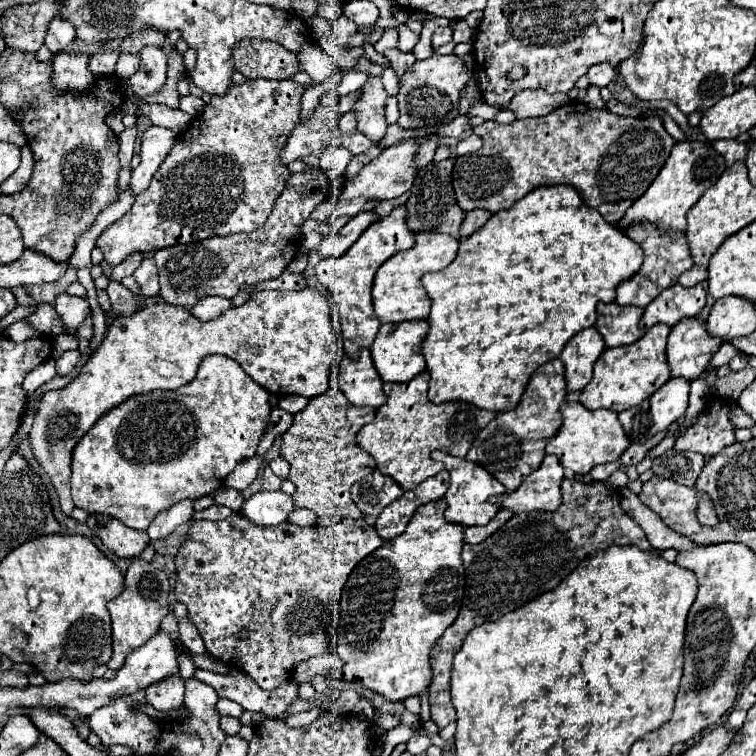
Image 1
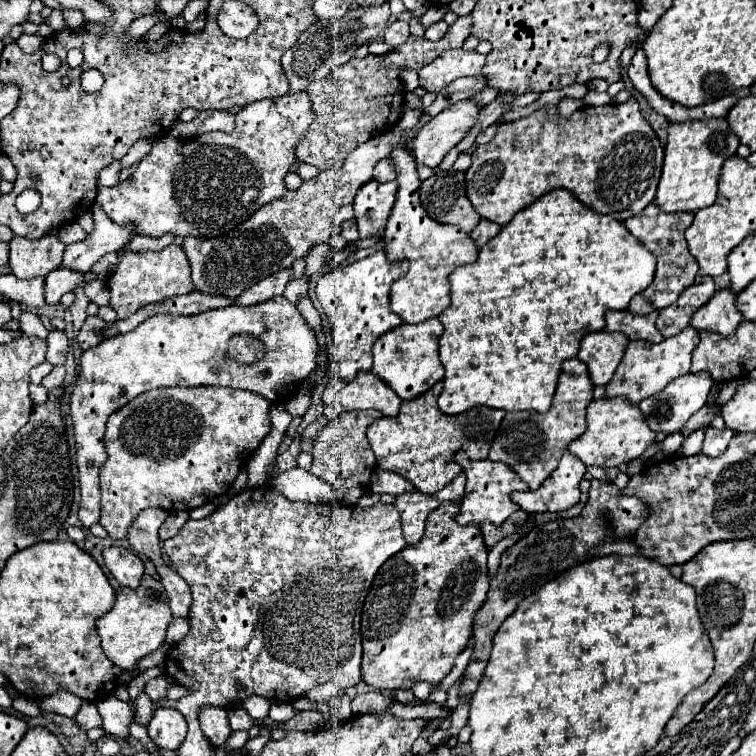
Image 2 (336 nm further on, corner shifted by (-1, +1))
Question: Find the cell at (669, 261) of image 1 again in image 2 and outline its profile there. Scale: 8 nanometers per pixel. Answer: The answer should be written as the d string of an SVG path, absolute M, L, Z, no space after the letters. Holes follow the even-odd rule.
M650 204L650 208L646 208L646 212L640 212L638 216L632 216L630 220L624 222L626 228L630 230L630 234L636 236L642 244L646 244L646 248L658 260L654 282L650 284L650 288L646 288L642 294L638 294L630 302L630 312L650 314L654 310L662 310L662 308L674 304L678 300L678 296L682 294L682 290L686 290L688 286L694 284L694 278L698 272L698 262L690 254L686 238L684 238L684 230L692 224L692 220L694 220L694 214L690 214L690 212L662 212L662 210L656 210L654 204Z

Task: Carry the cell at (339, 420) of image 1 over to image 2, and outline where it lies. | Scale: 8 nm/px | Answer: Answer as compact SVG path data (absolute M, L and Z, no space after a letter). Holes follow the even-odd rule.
M376 410L342 412L338 418L326 422L326 426L320 430L320 434L314 440L314 448L312 448L314 460L310 472L330 482L336 490L336 498L346 506L356 506L358 498L368 492L368 482L376 468L376 458L366 440L366 428L380 416L382 414Z

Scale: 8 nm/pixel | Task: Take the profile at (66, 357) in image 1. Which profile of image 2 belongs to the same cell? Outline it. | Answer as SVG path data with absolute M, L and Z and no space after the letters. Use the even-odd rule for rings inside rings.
M54 366L54 370L42 380L42 386L46 386L48 390L62 386L62 382L64 382L64 374L66 374L66 368L64 368L64 366Z

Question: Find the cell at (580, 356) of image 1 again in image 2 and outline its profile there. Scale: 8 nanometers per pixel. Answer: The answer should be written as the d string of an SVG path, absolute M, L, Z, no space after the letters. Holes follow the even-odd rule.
M604 330L582 338L578 358L588 366L592 384L606 386L612 380L628 342L626 334L608 334Z

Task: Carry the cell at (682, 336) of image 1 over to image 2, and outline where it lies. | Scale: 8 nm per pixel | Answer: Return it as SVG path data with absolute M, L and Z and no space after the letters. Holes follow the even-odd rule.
M724 288L718 290L714 298L692 316L692 328L714 330L722 336L730 336L730 332L734 332L742 320L744 316L736 308L736 294L732 288Z

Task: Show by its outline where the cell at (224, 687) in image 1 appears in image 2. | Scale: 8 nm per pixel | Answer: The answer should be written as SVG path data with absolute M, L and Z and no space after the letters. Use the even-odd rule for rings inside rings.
M274 702L270 708L270 718L274 722L288 722L296 714L296 708L290 702Z

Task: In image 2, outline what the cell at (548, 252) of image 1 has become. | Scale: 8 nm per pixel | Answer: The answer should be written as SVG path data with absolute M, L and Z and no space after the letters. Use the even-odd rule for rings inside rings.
M554 190L548 192L546 196L540 196L534 204L530 204L526 210L518 212L514 216L514 220L510 224L506 224L500 234L490 240L486 246L480 248L480 256L474 264L470 266L460 266L450 274L450 286L452 286L452 304L438 316L438 320L444 324L444 334L440 338L440 362L446 368L446 376L444 376L444 390L438 398L438 406L442 412L448 414L462 414L470 408L478 408L478 406L488 406L488 408L502 408L502 410L534 410L534 412L546 412L552 406L552 398L554 398L554 390L558 384L558 376L562 370L562 362L568 358L574 358L578 354L578 346L580 340L590 334L590 332L598 332L604 330L604 314L608 310L628 310L630 300L644 292L652 280L654 280L654 272L656 272L656 258L654 254L642 244L638 242L628 228L618 222L612 216L606 214L598 214L592 208L586 208L580 200L574 200L572 192L566 190Z

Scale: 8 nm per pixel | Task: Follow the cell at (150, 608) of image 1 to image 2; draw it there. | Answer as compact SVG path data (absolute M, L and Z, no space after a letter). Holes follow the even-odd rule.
M144 574L142 582L136 590L122 588L118 592L114 608L108 614L104 614L102 618L98 618L96 628L98 628L98 634L102 640L102 650L106 652L106 656L116 666L130 670L136 660L158 650L164 644L166 628L168 628L170 620L172 620L172 612L168 606L168 594L166 594L164 586L158 580L154 580L152 576Z

